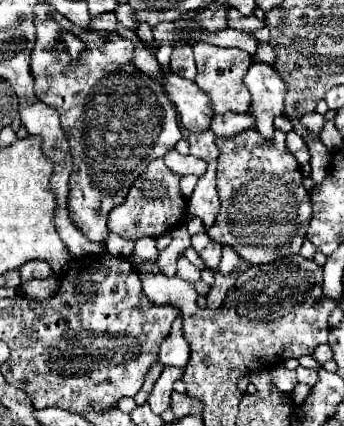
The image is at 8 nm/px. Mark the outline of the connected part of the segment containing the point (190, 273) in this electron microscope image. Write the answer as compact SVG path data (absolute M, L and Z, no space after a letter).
M180 255L180 259L178 259L178 271L176 271L176 275L182 277L184 281L190 281L190 283L200 281L200 269L196 265L192 265L184 255Z

